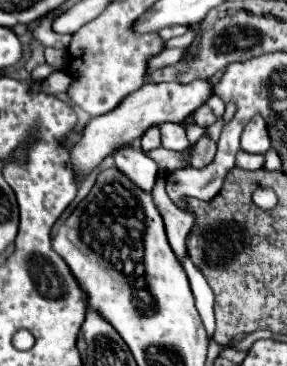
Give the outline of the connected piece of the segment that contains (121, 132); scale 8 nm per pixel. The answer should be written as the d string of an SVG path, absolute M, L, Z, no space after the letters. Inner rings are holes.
M163 82L163 84L145 84L133 94L125 96L117 108L103 116L95 116L83 128L81 140L69 148L71 164L75 176L91 174L107 156L113 156L121 146L133 144L137 138L145 134L149 126L163 124L163 122L181 122L193 110L205 104L205 100L213 94L213 88L207 82L191 82L191 84L177 84L177 82Z

